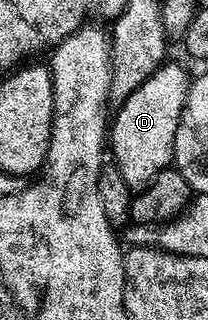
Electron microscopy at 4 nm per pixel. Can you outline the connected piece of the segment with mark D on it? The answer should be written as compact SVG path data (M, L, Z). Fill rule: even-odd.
M163 63L151 76L141 84L122 104L117 105L115 116L108 128L108 152L112 157L112 163L122 175L123 184L127 184L131 190L141 190L150 181L156 178L164 169L171 167L174 152L173 144L176 142L177 122L180 120L181 111L184 110L186 92L191 81L186 78L186 72L178 64Z

